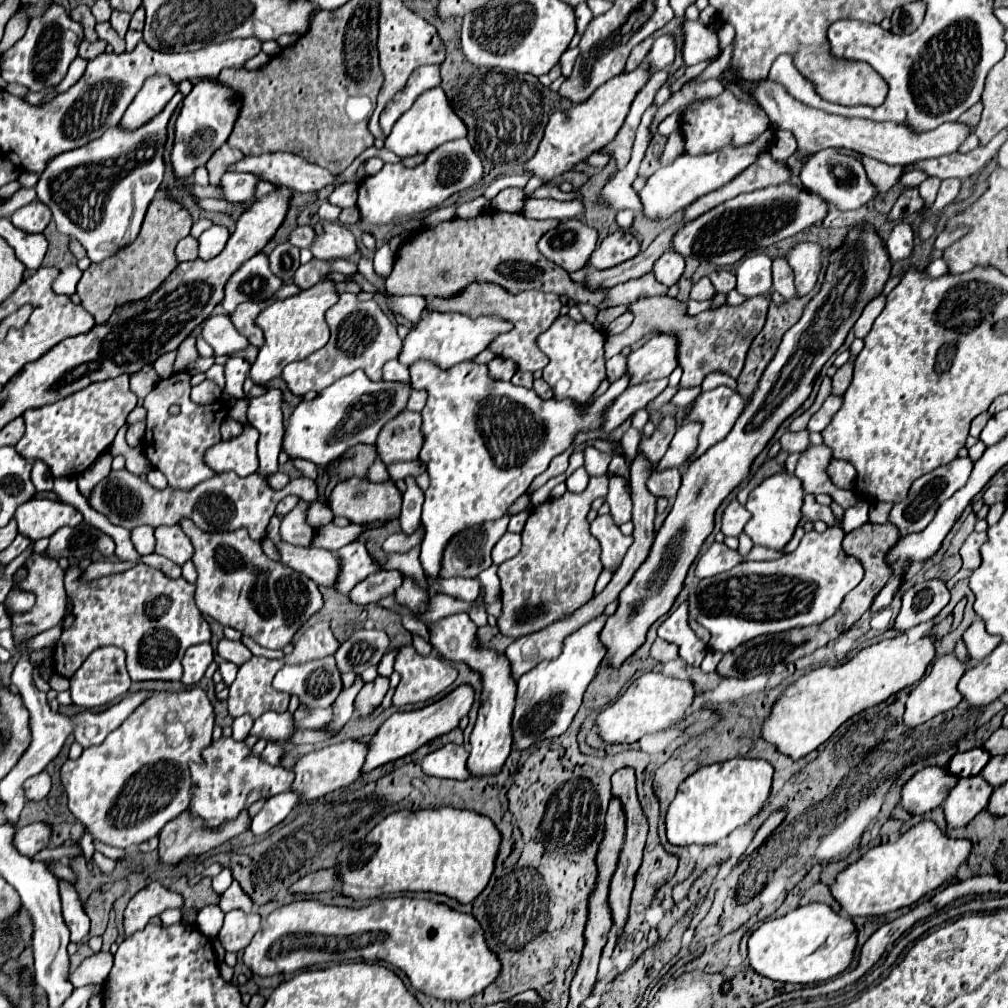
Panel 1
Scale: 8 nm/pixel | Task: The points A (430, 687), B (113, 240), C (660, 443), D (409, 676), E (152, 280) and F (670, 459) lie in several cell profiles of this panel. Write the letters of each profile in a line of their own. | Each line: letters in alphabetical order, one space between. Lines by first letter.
A D
B
C
E
F

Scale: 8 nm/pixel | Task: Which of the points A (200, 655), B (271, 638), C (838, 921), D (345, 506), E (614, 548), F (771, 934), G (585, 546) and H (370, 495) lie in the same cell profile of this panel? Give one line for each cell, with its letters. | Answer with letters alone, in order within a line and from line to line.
A
B
C F
D H
E
G

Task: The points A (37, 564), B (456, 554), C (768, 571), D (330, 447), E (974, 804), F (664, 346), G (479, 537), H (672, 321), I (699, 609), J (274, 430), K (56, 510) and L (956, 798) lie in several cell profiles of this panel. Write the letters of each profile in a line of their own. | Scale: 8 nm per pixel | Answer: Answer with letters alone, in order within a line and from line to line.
A
B G
C I
D
E L
F
H
J
K

